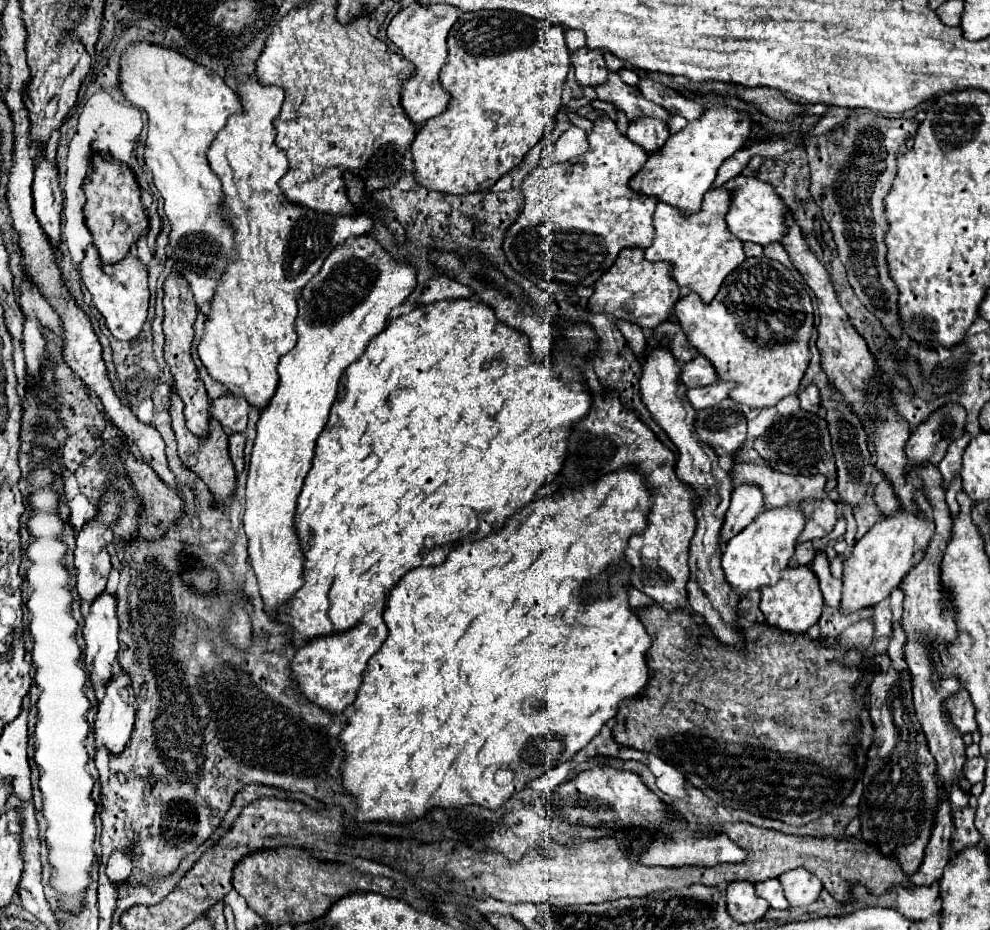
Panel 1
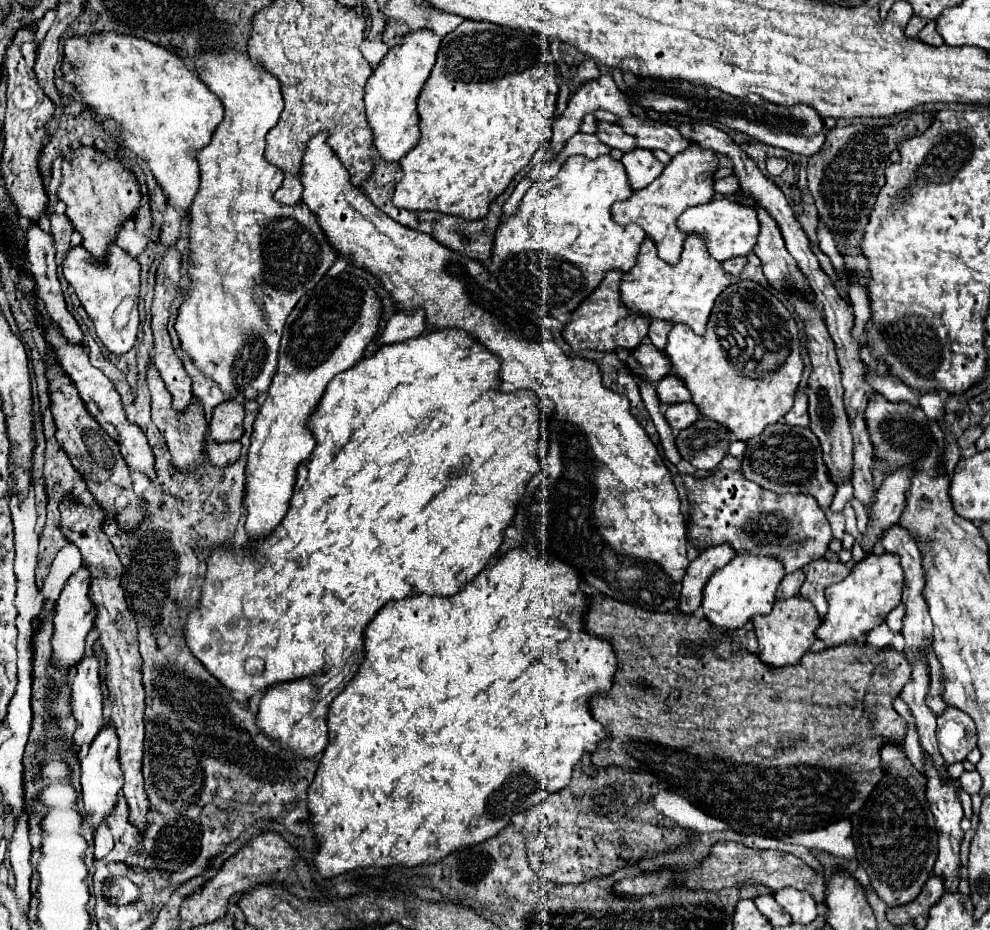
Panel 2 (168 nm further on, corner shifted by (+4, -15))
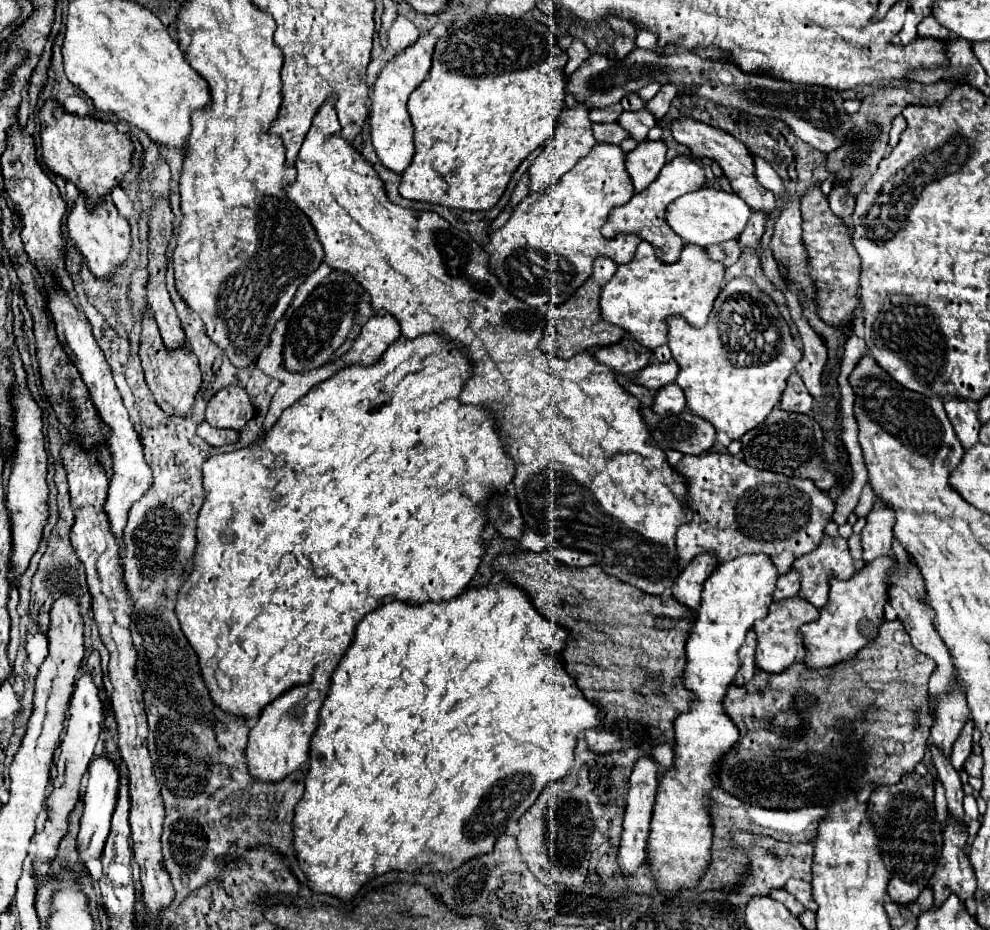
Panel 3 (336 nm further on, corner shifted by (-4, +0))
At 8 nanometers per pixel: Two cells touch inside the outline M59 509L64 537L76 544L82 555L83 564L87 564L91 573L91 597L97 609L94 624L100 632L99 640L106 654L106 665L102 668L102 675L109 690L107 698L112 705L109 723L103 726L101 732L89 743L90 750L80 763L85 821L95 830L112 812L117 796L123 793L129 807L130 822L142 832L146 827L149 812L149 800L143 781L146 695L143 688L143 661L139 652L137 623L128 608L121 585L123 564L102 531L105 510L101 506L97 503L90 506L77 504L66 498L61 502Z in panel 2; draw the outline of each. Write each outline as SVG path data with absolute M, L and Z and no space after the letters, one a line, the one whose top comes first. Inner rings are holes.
M66 498L60 504L61 527L65 539L76 544L82 555L83 564L87 564L91 573L91 597L96 605L97 615L94 621L99 630L99 640L106 654L105 666L102 668L103 681L109 690L107 698L111 701L112 712L109 723L114 724L119 738L119 762L123 772L121 793L129 807L130 822L139 831L147 823L149 800L143 781L143 743L145 740L145 691L143 688L142 658L137 639L137 623L121 585L123 564L106 534L102 531L105 510L97 503L90 506L77 504Z
M108 723L103 726L101 732L89 743L90 750L80 763L81 766L81 790L84 801L85 821L93 830L101 824L103 819L107 819L117 802L123 788L123 772L119 762L119 738L114 724Z

